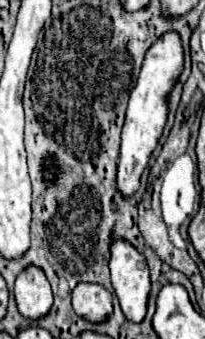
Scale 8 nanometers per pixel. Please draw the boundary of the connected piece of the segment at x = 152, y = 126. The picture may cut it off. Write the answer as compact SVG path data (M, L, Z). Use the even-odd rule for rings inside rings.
M170 30L162 34L146 52L142 70L134 90L130 92L130 102L126 110L126 122L122 130L122 146L120 146L120 162L118 162L118 188L122 196L132 196L140 188L140 176L148 166L150 154L158 146L162 130L168 120L168 98L178 82L178 76L184 66L184 50L180 34Z

